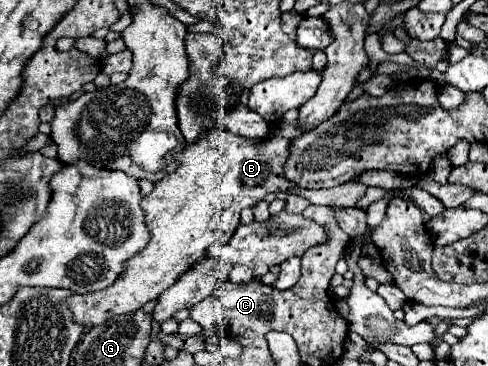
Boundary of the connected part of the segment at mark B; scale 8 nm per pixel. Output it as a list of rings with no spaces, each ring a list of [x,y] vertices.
[[[228,129],[206,131],[196,143],[176,153],[174,159],[180,167],[156,183],[154,191],[142,199],[146,221],[152,231],[152,239],[142,253],[132,257],[120,275],[120,279],[104,291],[86,295],[72,295],[68,307],[74,319],[86,329],[102,325],[114,315],[138,311],[144,303],[158,299],[162,291],[176,283],[176,279],[188,271],[196,261],[206,257],[206,249],[214,243],[228,243],[238,227],[240,211],[268,193],[296,193],[314,205],[334,207],[356,207],[364,197],[366,185],[362,181],[348,181],[332,189],[308,191],[284,179],[284,161],[288,157],[290,141],[282,137],[270,137],[258,147],[246,143],[242,137]]]

